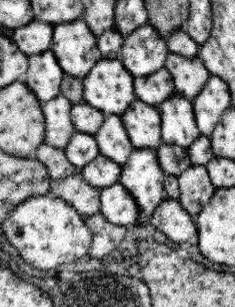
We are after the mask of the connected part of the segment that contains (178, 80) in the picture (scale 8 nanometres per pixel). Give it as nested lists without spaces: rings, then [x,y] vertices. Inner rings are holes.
[[[169,52],[166,55],[164,68],[170,72],[177,95],[184,96],[190,102],[204,89],[211,77],[210,72],[206,70],[206,66],[202,64],[199,57],[188,60]]]

